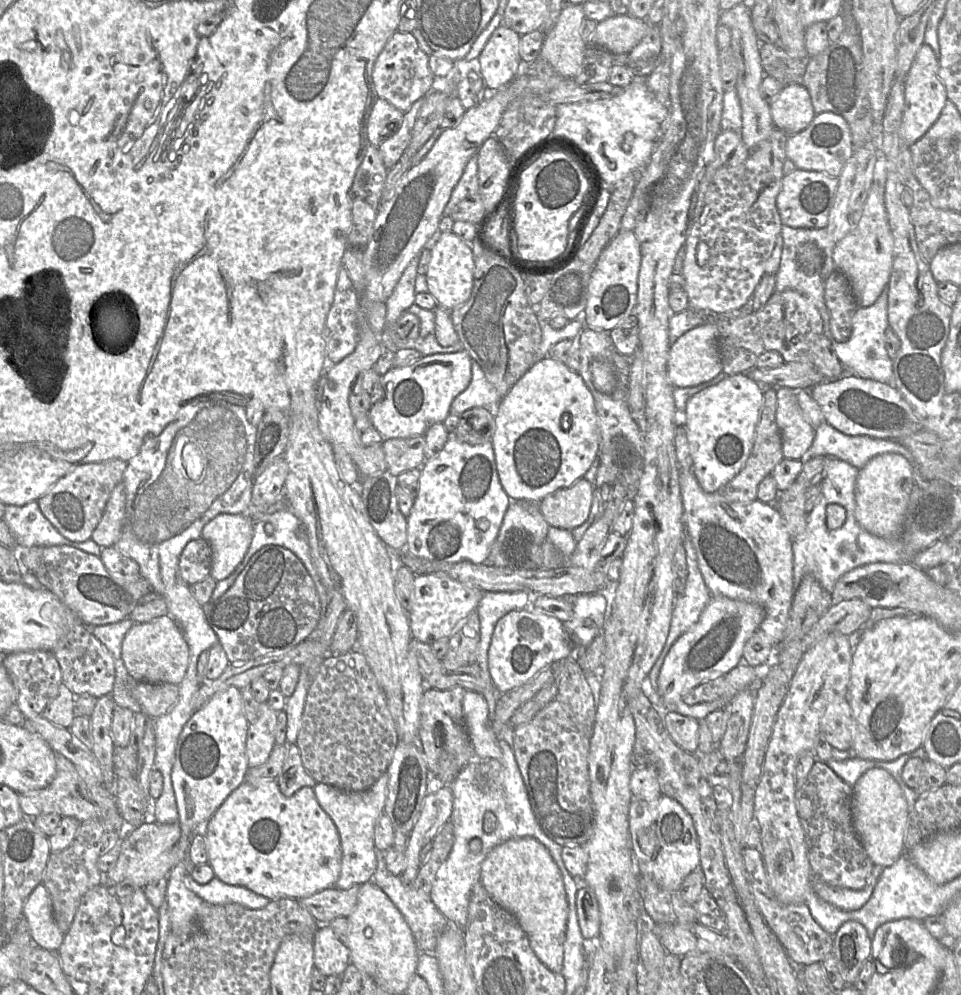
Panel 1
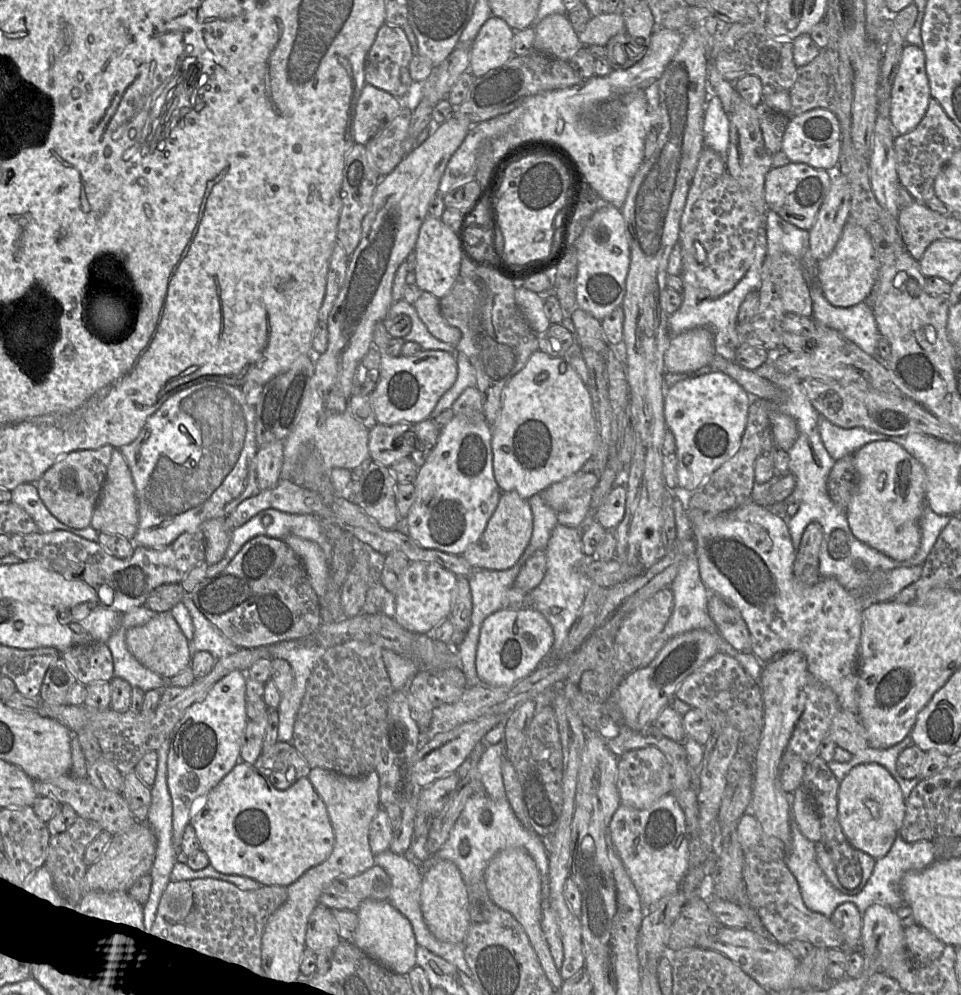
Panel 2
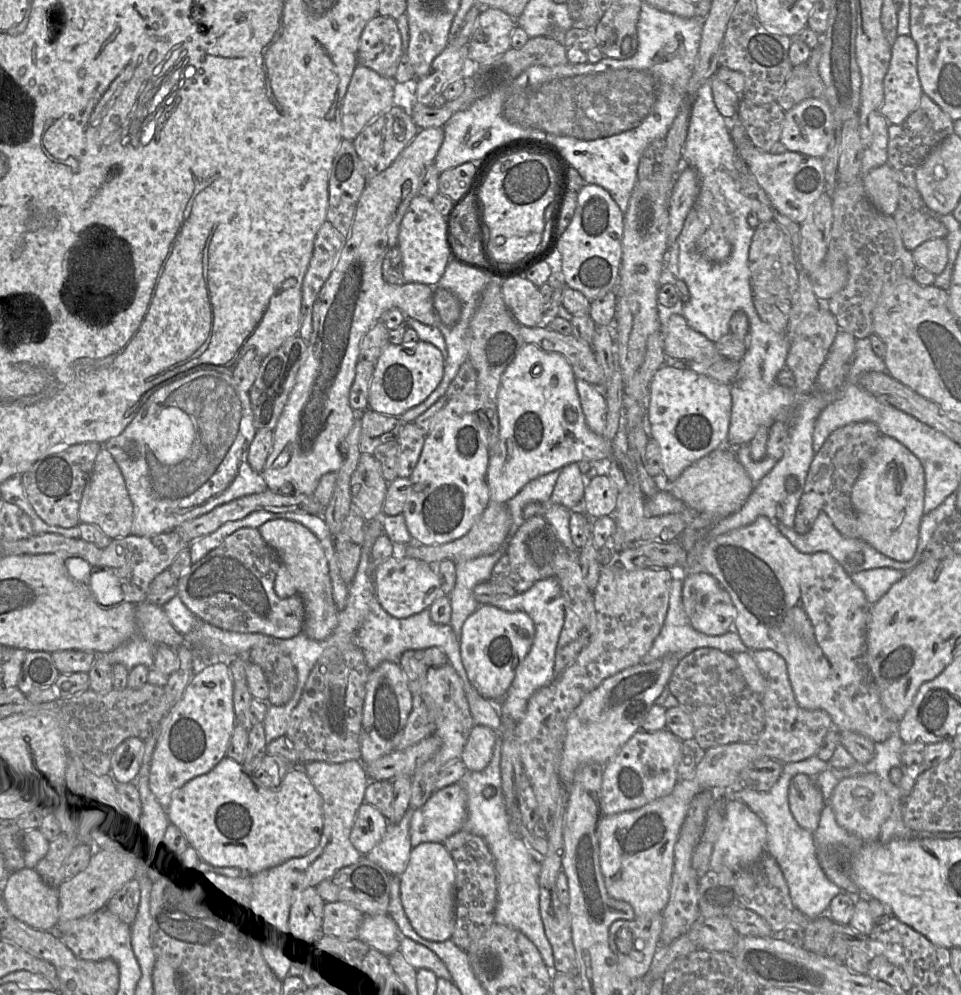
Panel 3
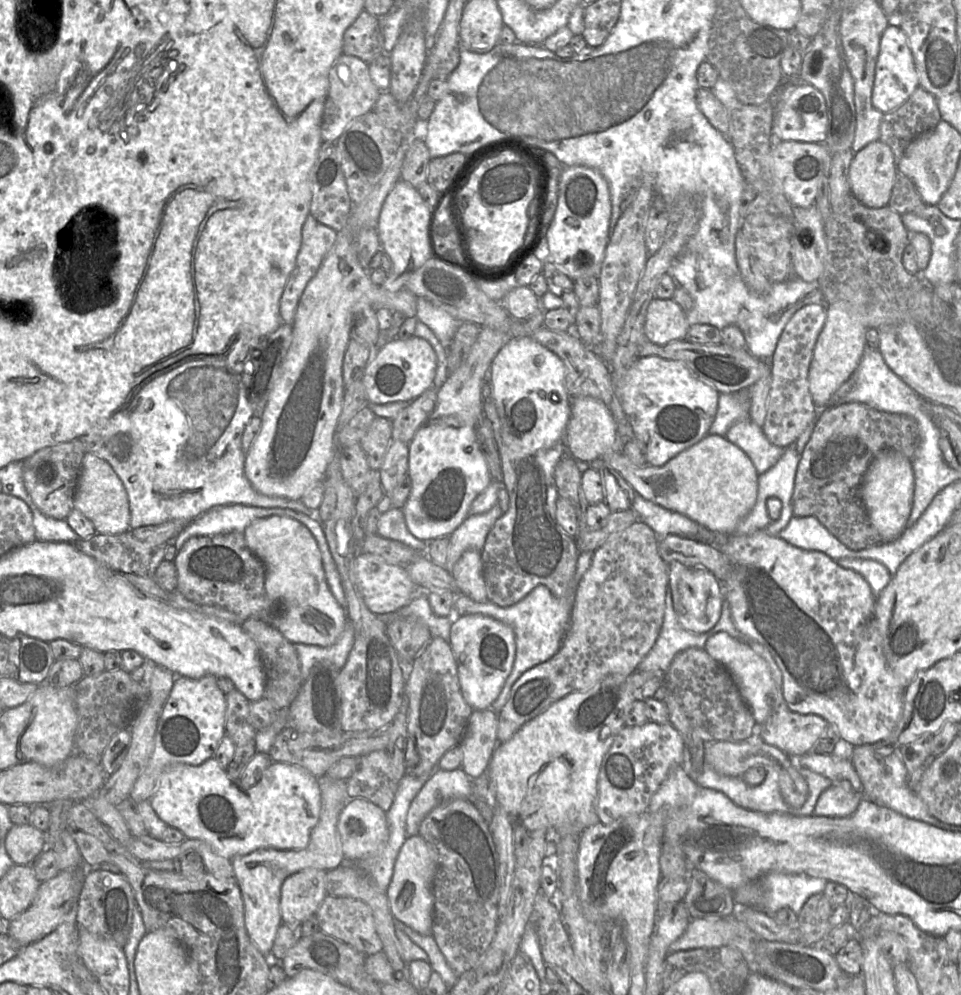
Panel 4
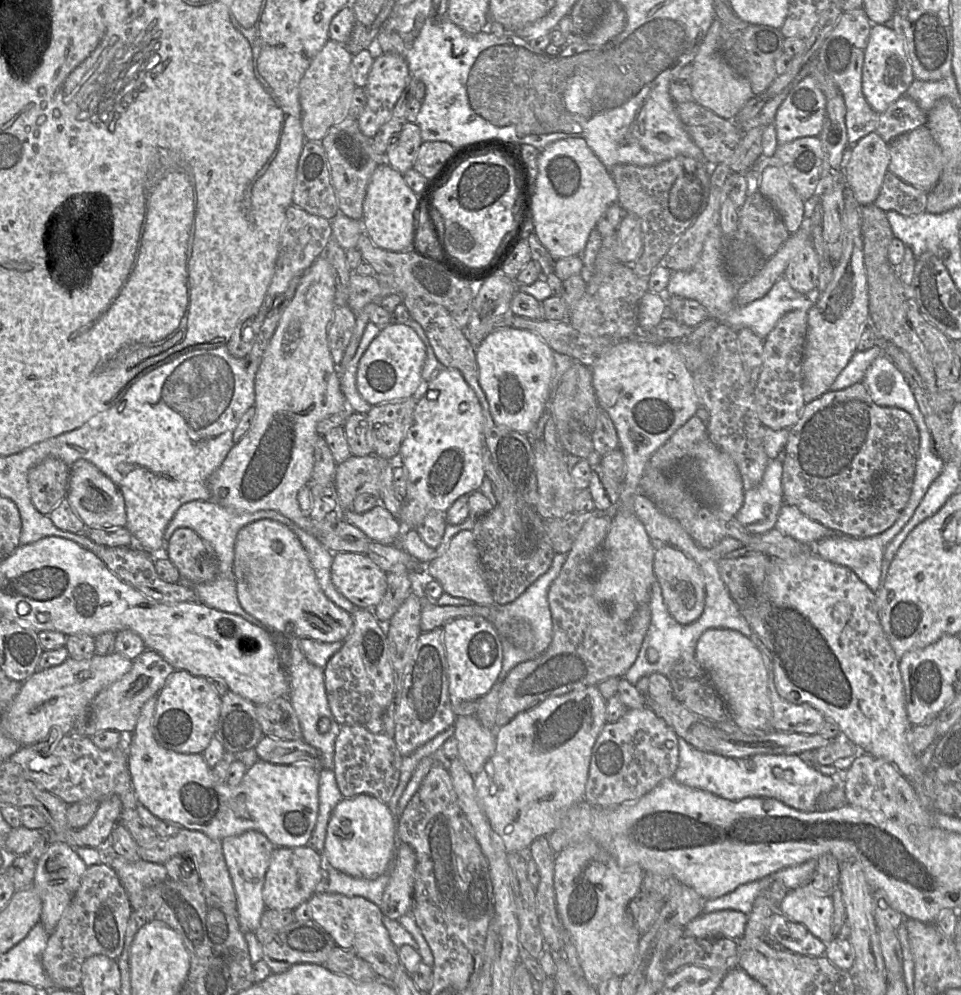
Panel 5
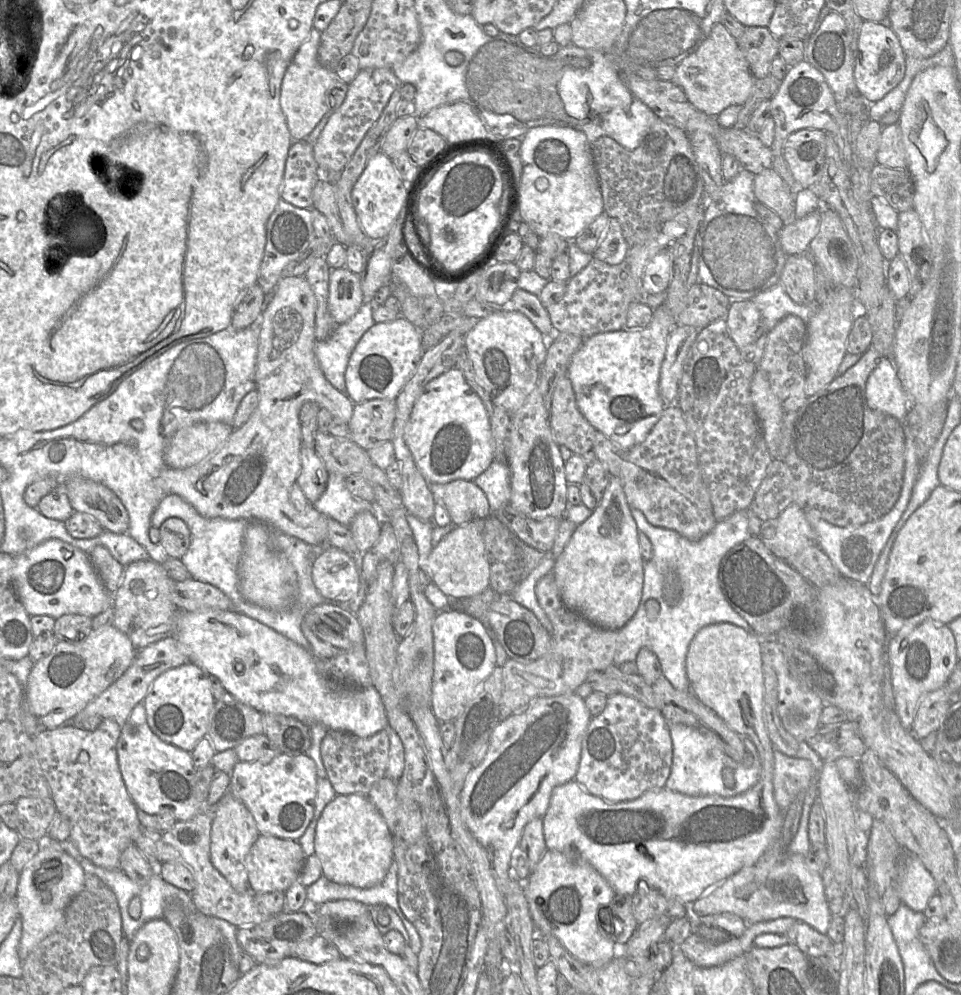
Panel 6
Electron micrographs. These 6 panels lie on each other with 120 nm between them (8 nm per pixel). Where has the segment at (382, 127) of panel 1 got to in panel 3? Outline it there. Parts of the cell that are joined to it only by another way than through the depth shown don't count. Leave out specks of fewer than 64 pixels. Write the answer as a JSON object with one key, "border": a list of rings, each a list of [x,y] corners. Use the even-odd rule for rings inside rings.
{"border":[[[357,64],[341,108],[342,138],[352,141],[374,118],[392,106],[394,82]]]}

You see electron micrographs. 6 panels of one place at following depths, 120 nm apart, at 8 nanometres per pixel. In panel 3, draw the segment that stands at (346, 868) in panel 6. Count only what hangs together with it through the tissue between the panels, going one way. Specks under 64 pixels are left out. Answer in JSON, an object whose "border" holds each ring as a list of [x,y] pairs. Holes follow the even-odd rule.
{"border":[[[363,802],[357,810],[350,841],[362,855],[369,853],[383,838],[389,821],[373,805]]]}

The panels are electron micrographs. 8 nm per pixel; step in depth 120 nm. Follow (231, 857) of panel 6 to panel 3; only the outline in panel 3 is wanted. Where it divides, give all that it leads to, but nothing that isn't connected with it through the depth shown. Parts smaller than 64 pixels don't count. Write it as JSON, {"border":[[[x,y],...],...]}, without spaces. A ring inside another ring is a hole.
{"border":[[[353,760],[342,763],[306,762],[304,770],[322,798],[324,822],[319,844],[305,856],[289,859],[278,866],[248,876],[255,890],[254,947],[266,968],[279,977],[287,972],[288,944],[293,935],[292,905],[296,897],[305,889],[317,887],[340,869],[355,864],[363,857],[351,843],[350,832],[357,810],[365,802],[365,790],[371,781],[364,765],[361,761]]]}

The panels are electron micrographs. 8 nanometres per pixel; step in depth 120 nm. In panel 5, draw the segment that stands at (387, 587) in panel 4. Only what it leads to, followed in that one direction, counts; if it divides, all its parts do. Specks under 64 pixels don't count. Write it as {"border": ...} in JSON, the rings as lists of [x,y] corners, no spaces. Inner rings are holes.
{"border":[[[336,552],[331,565],[335,588],[354,606],[372,610],[387,588],[386,572],[367,555]]]}

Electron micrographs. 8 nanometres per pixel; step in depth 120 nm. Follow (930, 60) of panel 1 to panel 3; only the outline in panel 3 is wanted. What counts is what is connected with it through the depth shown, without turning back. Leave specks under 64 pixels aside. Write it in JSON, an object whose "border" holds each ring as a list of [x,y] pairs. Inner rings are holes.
{"border":[[[898,35],[891,46],[891,59],[883,80],[884,100],[881,112],[890,124],[901,124],[914,112],[920,102],[923,90],[917,72],[918,49],[908,35]]]}

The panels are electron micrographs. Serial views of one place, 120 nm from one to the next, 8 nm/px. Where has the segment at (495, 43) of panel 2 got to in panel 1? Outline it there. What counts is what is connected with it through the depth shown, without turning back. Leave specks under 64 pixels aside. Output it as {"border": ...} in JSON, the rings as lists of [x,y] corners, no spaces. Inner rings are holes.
{"border":[[[500,25],[478,57],[480,75],[490,91],[497,91],[512,82],[522,70],[520,37],[517,32]]]}

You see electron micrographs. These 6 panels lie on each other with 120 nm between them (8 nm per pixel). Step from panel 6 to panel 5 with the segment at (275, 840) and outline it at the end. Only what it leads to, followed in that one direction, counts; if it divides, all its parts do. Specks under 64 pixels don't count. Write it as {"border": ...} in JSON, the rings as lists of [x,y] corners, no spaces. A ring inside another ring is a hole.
{"border":[[[310,845],[275,847],[265,875],[263,901],[267,908],[293,911],[300,904],[308,902],[316,893],[316,887],[322,877],[322,856]]]}

